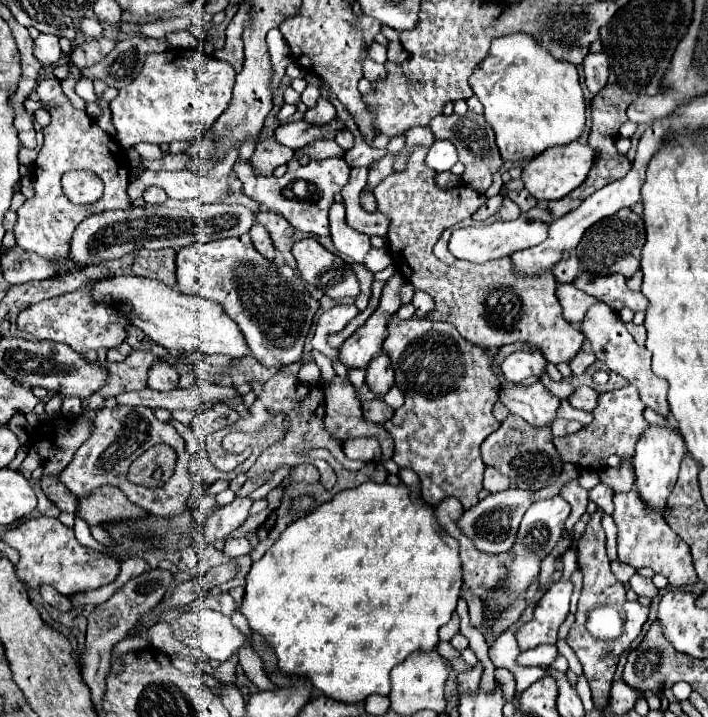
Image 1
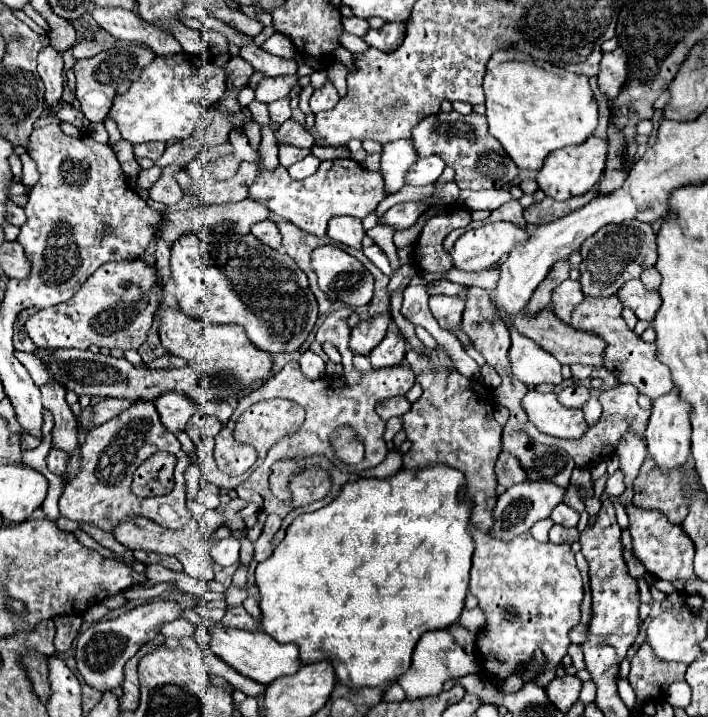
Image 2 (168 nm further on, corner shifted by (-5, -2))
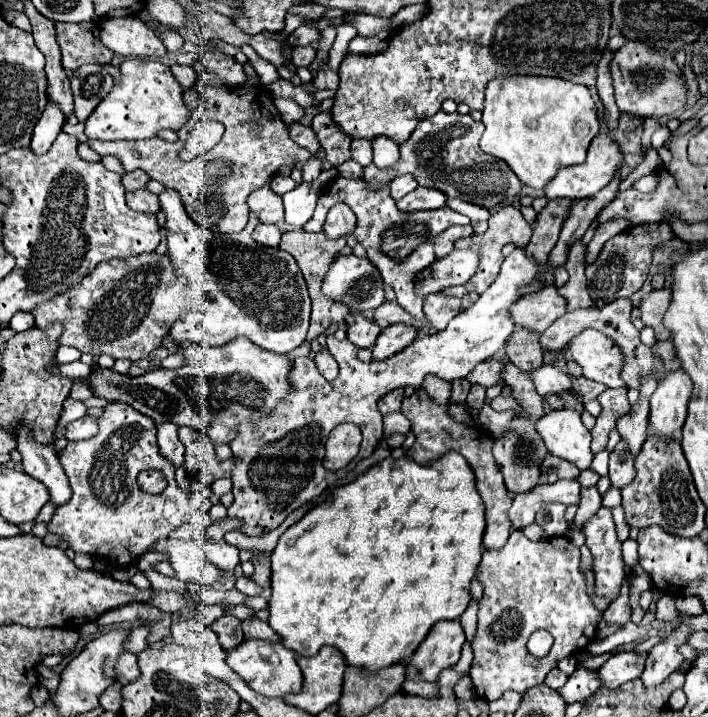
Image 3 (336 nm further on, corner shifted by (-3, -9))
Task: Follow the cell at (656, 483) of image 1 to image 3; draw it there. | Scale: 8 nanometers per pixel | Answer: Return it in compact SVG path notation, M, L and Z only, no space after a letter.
M672 370L658 382L650 398L650 432L662 438L678 438L686 420L692 382L684 370Z

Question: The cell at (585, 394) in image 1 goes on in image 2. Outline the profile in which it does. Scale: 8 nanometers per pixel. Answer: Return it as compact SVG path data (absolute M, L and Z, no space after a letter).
M568 385L558 393L558 401L564 407L576 407L582 409L590 399L590 389L582 387L582 385Z

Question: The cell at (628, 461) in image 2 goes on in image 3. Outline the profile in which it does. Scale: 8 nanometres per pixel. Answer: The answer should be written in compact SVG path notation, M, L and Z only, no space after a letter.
M642 378L640 386L640 398L636 404L632 404L630 414L624 414L616 428L622 434L622 438L628 442L630 454L636 456L646 440L646 428L648 428L648 412L650 412L650 396L656 390L658 380L656 378Z

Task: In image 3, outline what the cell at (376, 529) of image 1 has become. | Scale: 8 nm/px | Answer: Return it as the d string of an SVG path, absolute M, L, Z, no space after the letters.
M446 452L446 456L430 462L428 466L420 466L406 456L402 458L388 456L382 462L368 468L364 474L360 474L354 482L336 488L322 504L318 504L308 514L304 514L296 524L292 524L280 536L272 552L272 598L270 598L268 622L282 636L282 646L302 656L318 654L320 646L336 646L344 654L346 664L366 668L366 670L380 670L396 662L402 662L414 654L414 650L420 646L420 642L426 638L426 634L438 620L456 620L466 610L472 598L470 582L482 558L484 528L486 528L484 502L476 490L474 472L464 456L460 456L458 452Z

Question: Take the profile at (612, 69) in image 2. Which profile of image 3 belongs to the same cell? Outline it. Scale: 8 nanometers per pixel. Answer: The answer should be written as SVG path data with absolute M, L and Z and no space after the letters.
M628 40L620 50L614 52L610 72L616 90L616 104L622 112L636 118L662 118L674 116L686 106L686 78L682 68L676 64L670 50L658 50L636 40Z

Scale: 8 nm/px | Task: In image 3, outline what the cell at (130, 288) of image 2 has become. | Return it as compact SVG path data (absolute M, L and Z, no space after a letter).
M152 252L130 256L126 260L110 258L100 262L80 284L42 306L36 306L32 314L38 328L52 322L60 322L64 326L58 340L60 344L74 346L92 356L110 354L114 358L128 358L136 362L162 344L162 338L188 306L190 300L176 284L170 256Z

